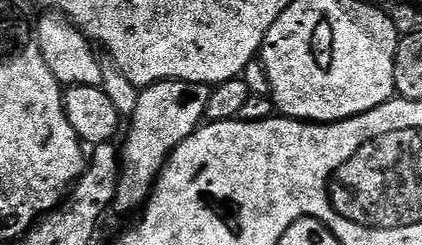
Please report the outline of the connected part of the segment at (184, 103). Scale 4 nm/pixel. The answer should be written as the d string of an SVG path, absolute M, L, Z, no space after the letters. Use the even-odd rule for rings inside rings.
M159 81L138 90L131 126L127 129L127 138L121 141L119 191L115 194L118 208L138 210L146 202L171 152L195 134L204 120L211 91L212 86L188 81Z

